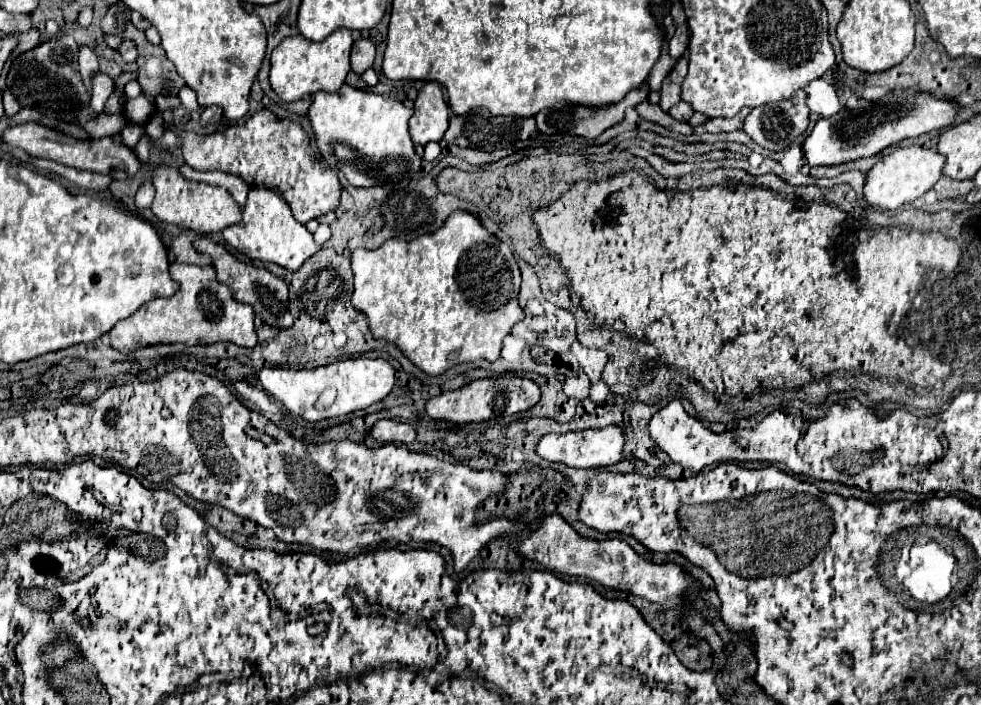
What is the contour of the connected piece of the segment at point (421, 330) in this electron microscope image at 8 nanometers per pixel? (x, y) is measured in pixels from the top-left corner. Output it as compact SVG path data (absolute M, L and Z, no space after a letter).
M465 211L449 215L441 229L415 241L389 239L375 251L357 249L351 257L351 271L355 281L351 305L367 315L373 337L397 345L427 375L441 375L455 365L477 359L497 361L503 337L525 317L517 301L521 275L511 249Z

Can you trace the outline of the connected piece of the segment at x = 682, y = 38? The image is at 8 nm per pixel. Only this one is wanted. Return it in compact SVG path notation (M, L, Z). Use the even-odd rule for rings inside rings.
M675 33L671 37L671 41L669 41L669 53L671 53L671 57L683 55L685 49L687 49L687 45L689 45L689 33Z

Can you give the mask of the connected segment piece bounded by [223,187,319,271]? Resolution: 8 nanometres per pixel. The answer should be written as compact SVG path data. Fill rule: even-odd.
M255 187L249 191L247 203L241 209L243 219L237 225L223 229L223 239L227 245L237 249L255 261L273 261L289 271L297 271L311 255L319 251L319 245L313 241L313 235L301 225L289 205L271 189Z

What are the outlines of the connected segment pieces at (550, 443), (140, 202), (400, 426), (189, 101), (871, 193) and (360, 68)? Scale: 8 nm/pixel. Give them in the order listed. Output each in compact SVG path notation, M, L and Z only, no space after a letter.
M609 425L597 431L575 431L575 433L549 433L537 445L537 455L547 461L561 461L569 467L609 467L621 461L625 437L617 425Z
M147 181L135 195L135 207L137 211L143 211L143 209L149 209L151 203L153 203L153 195L155 195L155 189L153 185Z
M379 419L369 431L367 435L385 445L385 443L393 443L393 441L399 441L399 443L411 443L415 441L415 429L407 423L399 423L399 421L393 421L393 419Z
M183 87L183 91L179 91L179 99L181 99L181 104L189 111L198 109L200 106L197 102L197 96L195 91L191 87Z
M909 145L909 147L895 147L889 155L885 155L883 159L879 159L871 171L867 173L865 179L865 187L863 187L863 195L865 201L871 207L879 207L879 209L889 209L895 211L905 203L915 201L917 197L921 197L923 193L927 193L941 177L941 169L945 165L943 155L939 155L937 151L931 149L923 149L921 145Z
M357 39L351 51L351 69L361 75L365 69L373 65L373 59L375 59L375 45L367 39Z

